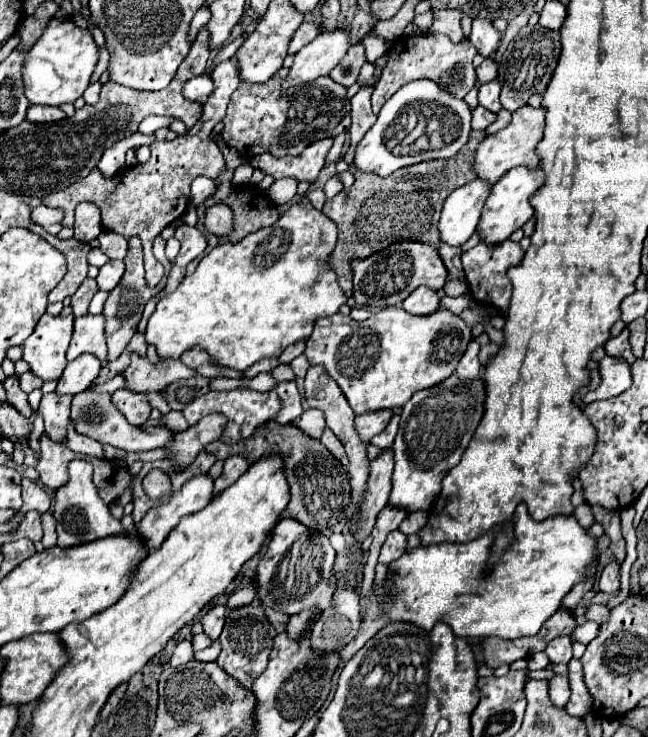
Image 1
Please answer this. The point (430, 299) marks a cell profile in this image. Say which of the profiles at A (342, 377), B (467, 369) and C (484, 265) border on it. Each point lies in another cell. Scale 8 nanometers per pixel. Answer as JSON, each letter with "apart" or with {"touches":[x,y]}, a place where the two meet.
{"A":{"touches":[417,314]},"B":"apart","C":"apart"}

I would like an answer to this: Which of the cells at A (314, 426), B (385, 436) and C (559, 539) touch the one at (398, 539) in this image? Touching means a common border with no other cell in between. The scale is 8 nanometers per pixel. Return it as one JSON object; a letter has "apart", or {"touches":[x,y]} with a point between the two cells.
{"A":"apart","B":"apart","C":{"touches":[397,559]}}

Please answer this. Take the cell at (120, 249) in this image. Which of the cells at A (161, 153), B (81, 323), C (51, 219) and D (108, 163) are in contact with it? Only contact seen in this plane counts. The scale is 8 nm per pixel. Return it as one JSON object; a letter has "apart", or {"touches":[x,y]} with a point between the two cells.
{"A":{"touches":[117,233]},"B":"apart","C":"apart","D":"apart"}

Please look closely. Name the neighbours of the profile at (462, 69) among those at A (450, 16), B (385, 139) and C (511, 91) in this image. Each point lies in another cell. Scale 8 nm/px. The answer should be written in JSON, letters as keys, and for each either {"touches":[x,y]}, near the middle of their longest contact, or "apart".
{"A":{"touches":[446,36]},"B":{"touches":[418,79]},"C":"apart"}

